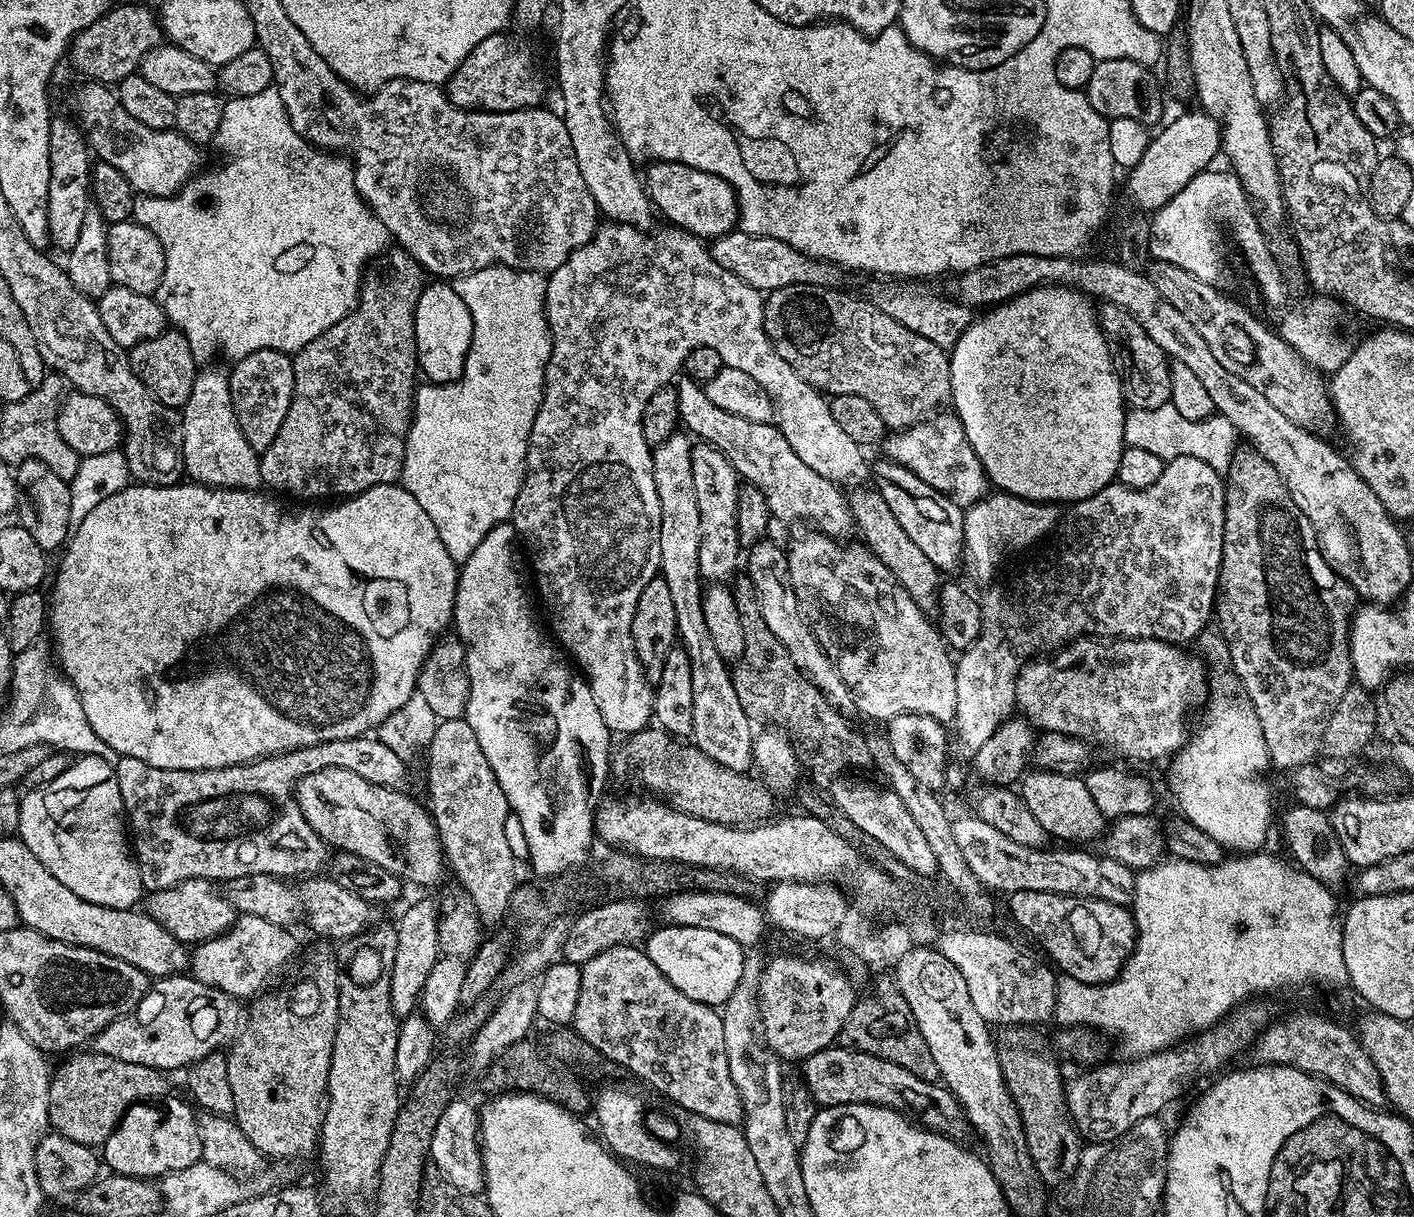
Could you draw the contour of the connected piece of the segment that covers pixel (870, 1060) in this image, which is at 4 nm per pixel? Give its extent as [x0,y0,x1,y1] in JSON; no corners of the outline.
[802,1046,904,1108]

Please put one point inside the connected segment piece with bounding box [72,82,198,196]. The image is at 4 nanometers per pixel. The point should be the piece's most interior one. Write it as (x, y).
(156, 163)

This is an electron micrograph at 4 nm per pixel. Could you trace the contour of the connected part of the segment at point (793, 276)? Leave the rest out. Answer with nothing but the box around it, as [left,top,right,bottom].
[712,230,842,292]

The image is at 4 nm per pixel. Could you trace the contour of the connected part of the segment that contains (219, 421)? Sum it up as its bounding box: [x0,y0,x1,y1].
[182,371,261,490]

